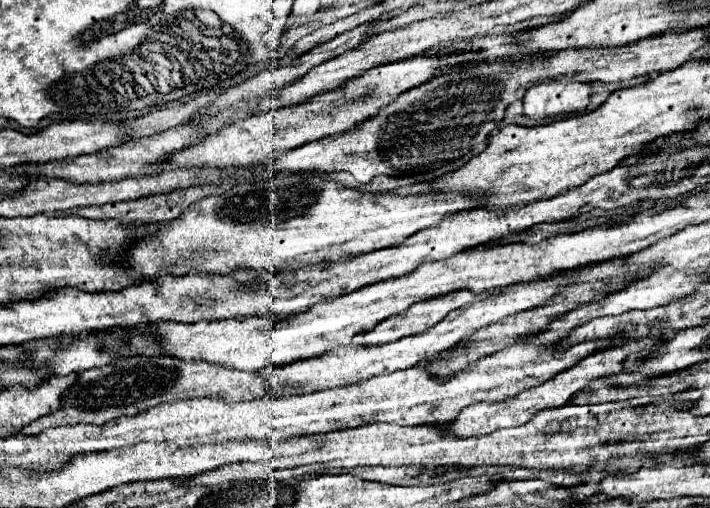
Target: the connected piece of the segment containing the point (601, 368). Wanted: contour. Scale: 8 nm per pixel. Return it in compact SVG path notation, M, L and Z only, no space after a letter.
M643 338L643 340L635 340L635 342L627 342L623 346L613 346L613 348L607 348L607 350L599 350L583 360L579 360L575 366L559 372L557 376L553 376L551 380L535 386L535 388L529 388L525 392L521 392L519 396L511 396L507 400L501 400L501 402L495 402L495 404L489 404L489 402L479 402L479 404L473 404L473 406L467 406L463 408L463 412L455 418L455 422L447 424L447 434L455 436L455 438L481 438L481 436L487 436L495 430L501 430L501 428L513 428L513 426L521 426L525 422L529 422L533 418L535 412L539 410L545 410L545 408L559 408L559 406L565 406L571 396L579 390L583 390L587 386L587 382L591 378L597 378L597 376L603 376L603 374L609 374L609 372L621 372L621 364L623 360L633 354L633 352L639 352L639 350L645 350L651 342L655 342L653 338Z

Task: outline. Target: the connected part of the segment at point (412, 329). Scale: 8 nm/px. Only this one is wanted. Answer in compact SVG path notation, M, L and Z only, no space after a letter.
M459 290L459 292L455 291L451 294L431 298L431 300L417 302L407 311L379 322L369 332L369 346L395 342L409 334L419 334L423 330L431 328L433 324L437 324L439 320L443 320L451 310L479 301L479 298L485 298L485 294L475 296L467 290Z

